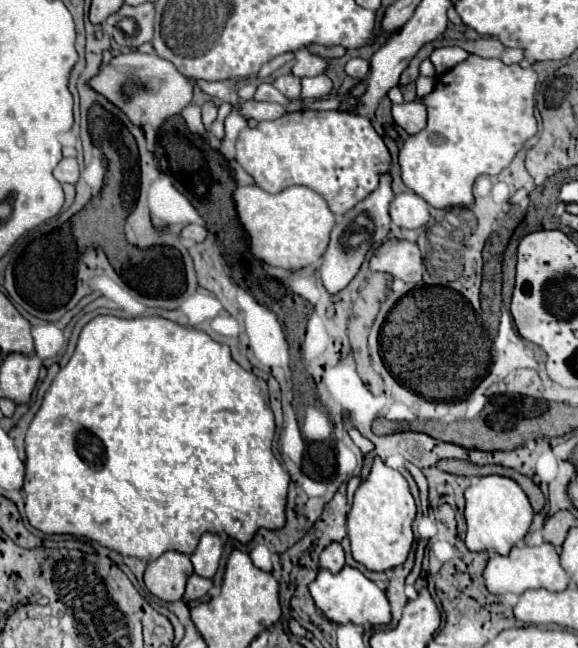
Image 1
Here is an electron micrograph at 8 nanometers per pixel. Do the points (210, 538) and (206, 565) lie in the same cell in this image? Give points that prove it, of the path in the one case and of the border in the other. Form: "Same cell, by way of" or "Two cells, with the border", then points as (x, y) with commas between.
Same cell, by way of (207, 556)

